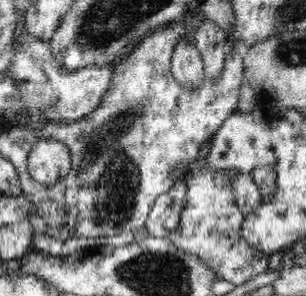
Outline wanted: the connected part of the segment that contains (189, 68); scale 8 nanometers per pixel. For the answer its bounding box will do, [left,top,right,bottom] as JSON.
[172,39,206,89]

